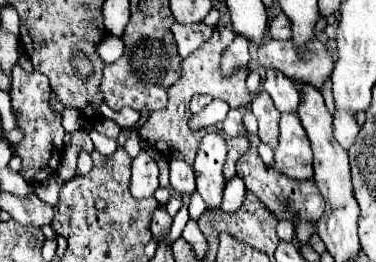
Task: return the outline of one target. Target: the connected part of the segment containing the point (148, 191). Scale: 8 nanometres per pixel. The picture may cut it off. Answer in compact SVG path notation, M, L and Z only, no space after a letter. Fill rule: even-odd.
M140 152L132 160L132 178L130 192L134 198L148 198L158 188L158 166L150 158L150 154Z

